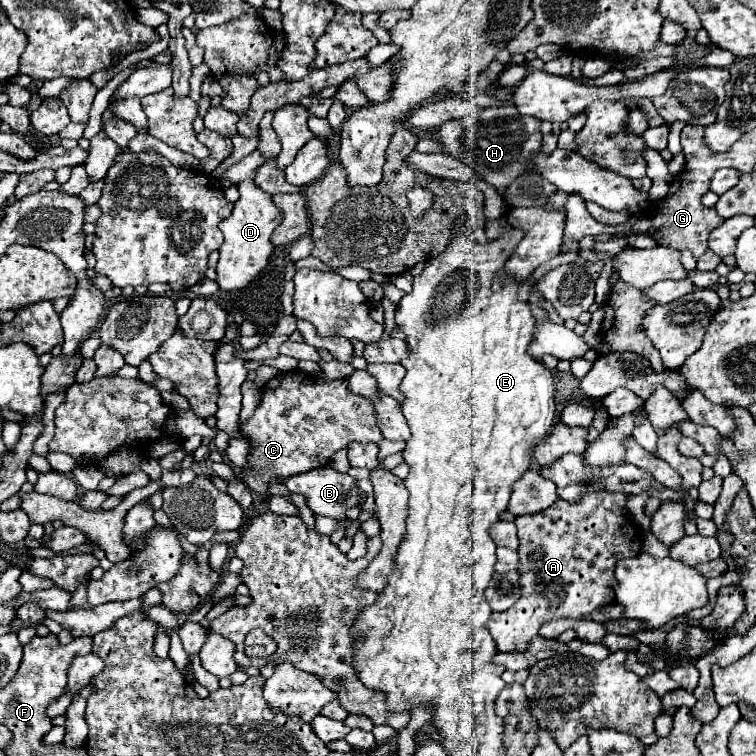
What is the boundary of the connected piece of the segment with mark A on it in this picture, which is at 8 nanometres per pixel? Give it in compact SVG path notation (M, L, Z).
M591 490L579 502L569 504L565 500L557 500L543 512L517 516L517 534L519 534L519 572L523 596L517 606L511 606L505 612L493 612L487 622L487 628L499 648L499 652L523 652L533 636L539 636L539 628L557 618L583 618L593 610L607 606L615 600L615 564L621 558L635 558L641 550L641 538L637 528L627 520L625 502L629 496L625 492L607 492L607 490Z

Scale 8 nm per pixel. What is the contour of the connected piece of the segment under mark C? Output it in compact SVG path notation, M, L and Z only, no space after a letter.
M301 370L277 374L265 384L261 402L255 414L247 422L243 422L241 432L251 442L251 450L247 456L247 466L237 468L237 474L249 486L249 490L257 492L265 502L271 498L269 494L271 482L281 482L287 476L295 476L295 474L303 474L313 468L321 468L323 464L329 464L331 456L339 448L345 448L351 442L375 442L375 444L381 442L381 430L377 426L373 404L361 396L349 394L345 378L331 380L331 382L317 382L315 378L311 378L309 374Z

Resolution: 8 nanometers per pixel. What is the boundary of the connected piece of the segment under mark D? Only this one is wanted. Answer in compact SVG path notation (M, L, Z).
M251 176L241 180L237 184L239 190L239 200L233 206L233 212L229 218L225 218L219 228L223 230L225 242L219 248L219 264L217 264L217 284L221 290L231 292L231 290L241 290L247 284L251 284L261 270L265 268L273 244L271 244L271 234L281 222L281 210L275 206L273 198L269 192L261 190L259 186L253 184Z

